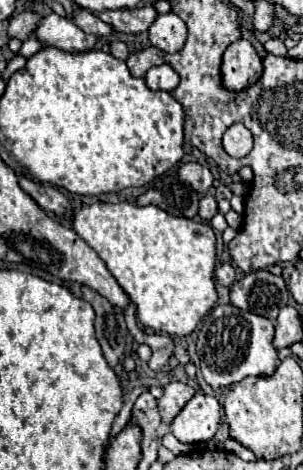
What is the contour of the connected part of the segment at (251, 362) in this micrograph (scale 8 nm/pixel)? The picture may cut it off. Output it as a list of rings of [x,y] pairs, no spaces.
[[[215,306],[209,316],[203,318],[203,326],[197,340],[197,356],[201,360],[201,372],[205,382],[215,390],[247,376],[271,376],[277,368],[277,350],[273,348],[273,322],[253,312],[243,312],[235,306]]]

